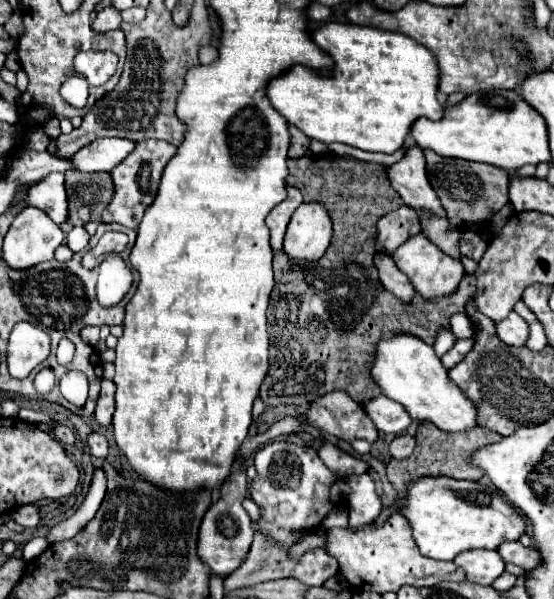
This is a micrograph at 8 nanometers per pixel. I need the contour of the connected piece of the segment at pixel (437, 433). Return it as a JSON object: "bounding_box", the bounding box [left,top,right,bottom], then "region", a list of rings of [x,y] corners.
{"bounding_box":[375,422,501,524],"region":[[[423,422],[417,428],[415,438],[417,438],[417,446],[415,446],[415,450],[413,450],[413,454],[409,458],[405,458],[405,460],[391,458],[389,464],[387,464],[387,478],[393,484],[395,492],[397,492],[397,500],[395,500],[393,506],[387,506],[387,508],[381,510],[381,514],[375,520],[375,524],[383,524],[389,516],[393,516],[395,512],[401,512],[401,498],[405,498],[405,492],[403,492],[405,482],[417,480],[421,476],[449,476],[449,478],[455,478],[455,480],[479,482],[485,474],[481,474],[481,470],[477,470],[475,466],[469,464],[469,454],[473,450],[479,450],[481,446],[487,446],[487,444],[493,444],[493,442],[501,440],[501,436],[497,432],[491,432],[491,430],[473,428],[473,430],[467,430],[467,432],[449,434],[449,432],[437,430],[437,426],[433,426],[431,422]]]}

